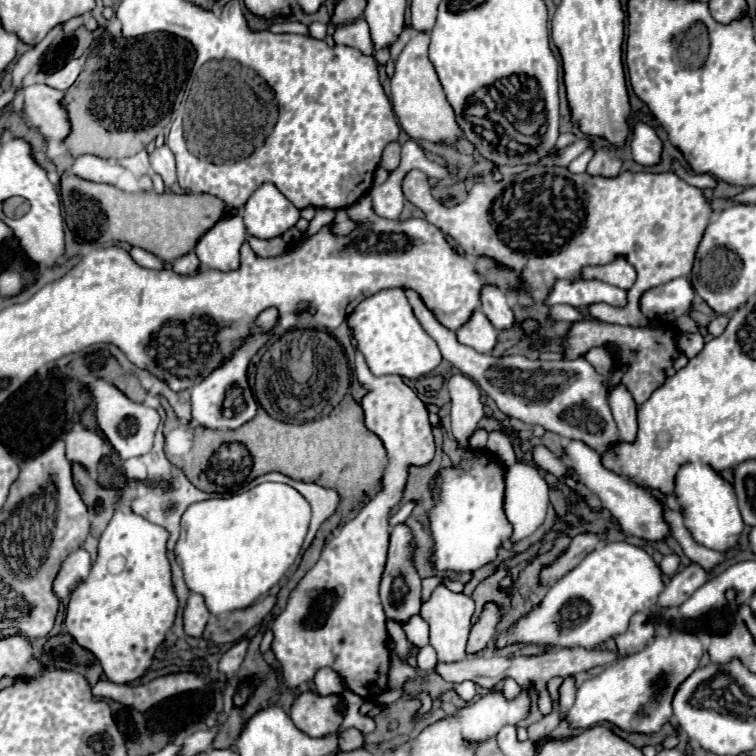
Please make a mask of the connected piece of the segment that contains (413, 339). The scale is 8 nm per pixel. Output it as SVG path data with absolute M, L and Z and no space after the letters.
M400 288L380 290L374 296L362 300L348 316L348 328L354 332L358 350L376 376L398 374L402 378L422 378L430 374L442 360L436 342L420 326L404 290Z

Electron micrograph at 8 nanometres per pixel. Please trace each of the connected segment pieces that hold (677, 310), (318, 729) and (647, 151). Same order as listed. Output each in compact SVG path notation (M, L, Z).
M676 278L656 288L650 288L640 298L640 310L650 318L674 318L688 312L694 290L688 278Z
M306 690L296 696L296 700L290 706L290 718L312 738L322 738L328 734L338 732L342 726L342 710L344 710L344 698L338 694L320 696L312 690Z
M638 122L630 136L630 150L632 158L642 166L656 166L662 160L662 140L656 136L656 132L644 124Z

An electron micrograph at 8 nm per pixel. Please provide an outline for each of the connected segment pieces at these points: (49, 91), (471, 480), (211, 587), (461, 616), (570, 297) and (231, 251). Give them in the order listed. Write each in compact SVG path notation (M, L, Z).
M32 84L22 90L22 96L28 126L40 130L44 140L62 142L68 136L68 116L60 108L64 94L46 84Z
M466 450L462 460L456 466L450 466L446 470L440 470L438 476L432 480L432 484L438 488L438 504L430 510L430 522L432 522L432 538L436 542L434 546L434 566L438 572L452 570L452 572L472 572L484 566L486 562L496 558L496 552L500 544L510 538L512 526L508 524L504 516L504 466L488 454Z
M264 482L232 496L192 504L182 516L176 556L182 560L186 586L202 594L208 608L200 604L196 594L190 594L184 610L186 634L202 636L210 612L218 616L242 610L264 596L294 564L308 532L308 522L310 504L304 496L292 486L276 482Z
M440 584L428 600L422 602L420 616L428 622L430 626L430 644L438 652L440 662L456 662L466 658L466 640L468 640L468 630L472 624L472 614L474 614L474 602L472 598L464 594L456 594L448 590L444 584Z
M556 280L550 298L546 300L548 306L552 304L570 304L574 308L592 304L592 302L608 302L612 306L626 304L626 292L622 288L604 284L602 280Z
M240 210L224 214L210 230L196 242L196 256L202 268L232 270L240 266L240 244L246 240Z

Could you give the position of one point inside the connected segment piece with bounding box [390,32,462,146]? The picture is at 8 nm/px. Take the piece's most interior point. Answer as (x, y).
(417, 98)

